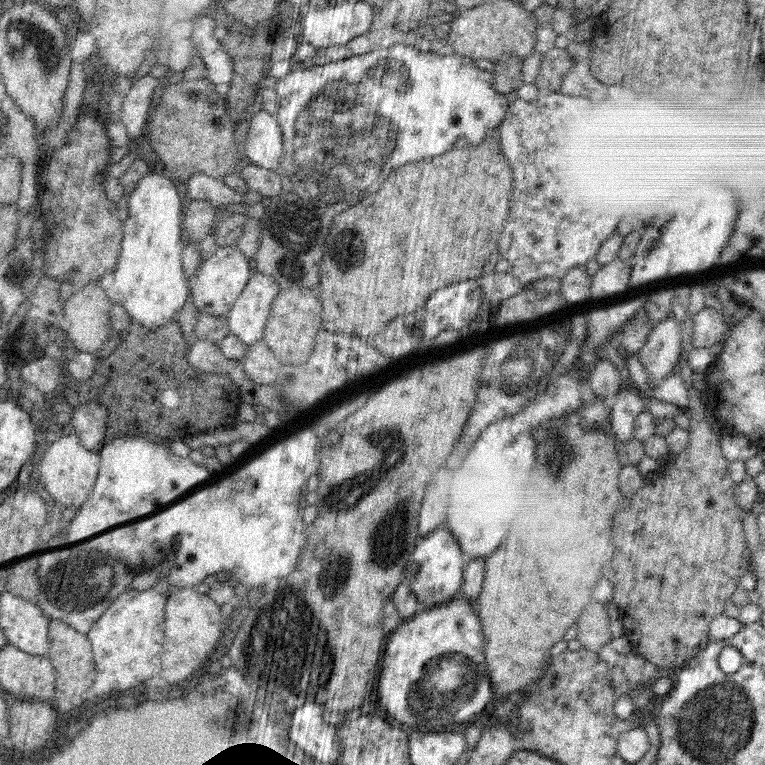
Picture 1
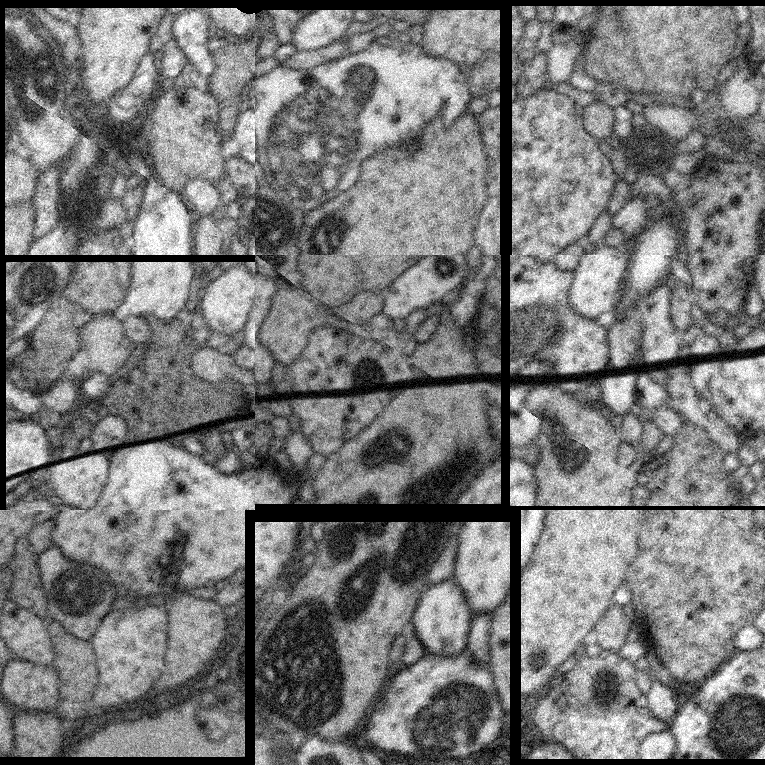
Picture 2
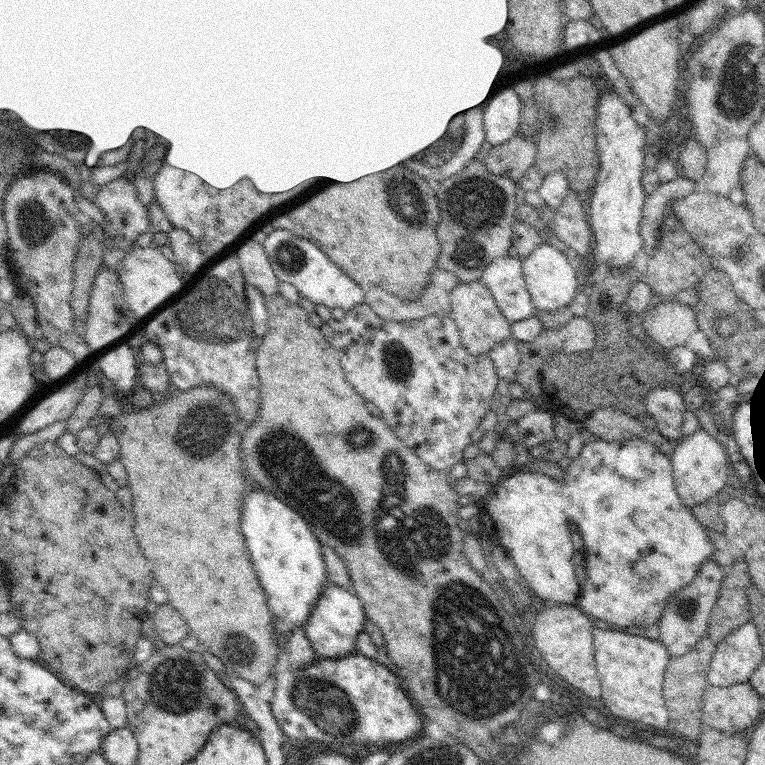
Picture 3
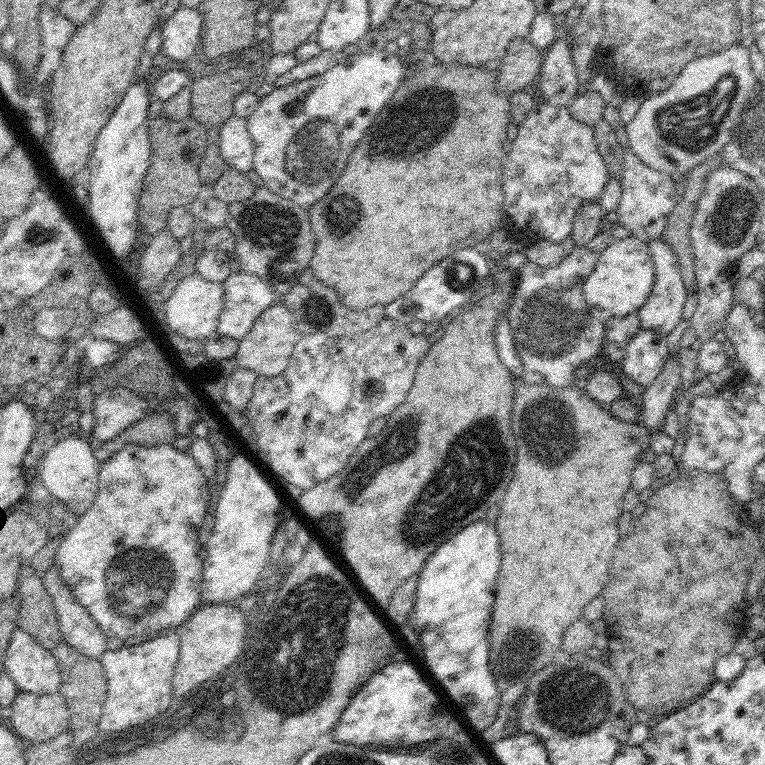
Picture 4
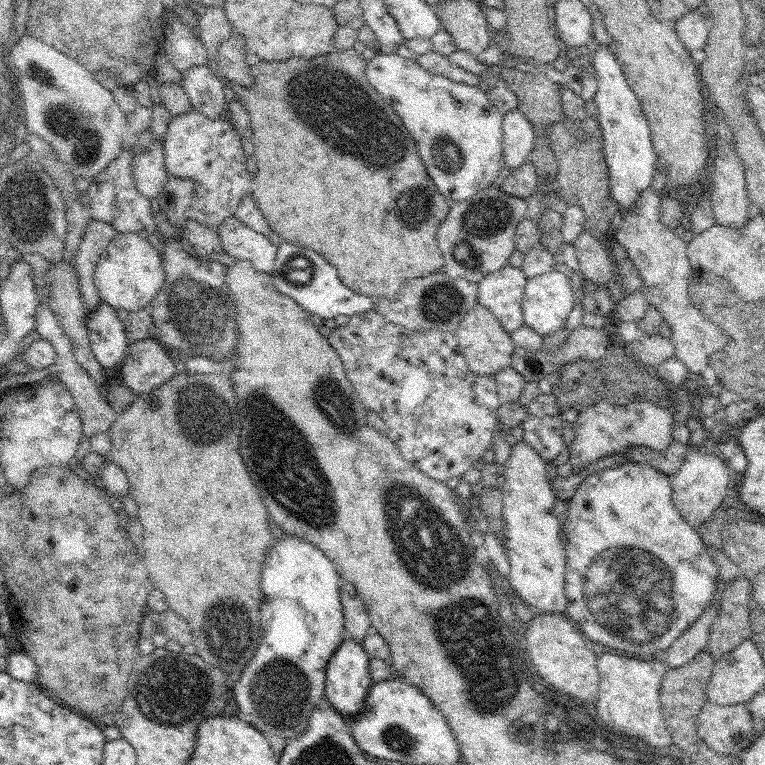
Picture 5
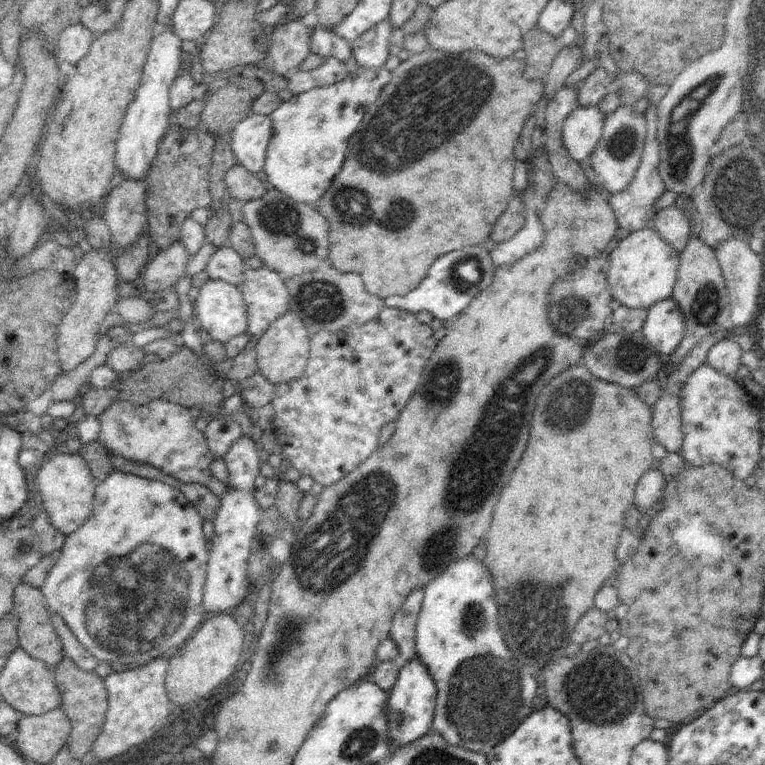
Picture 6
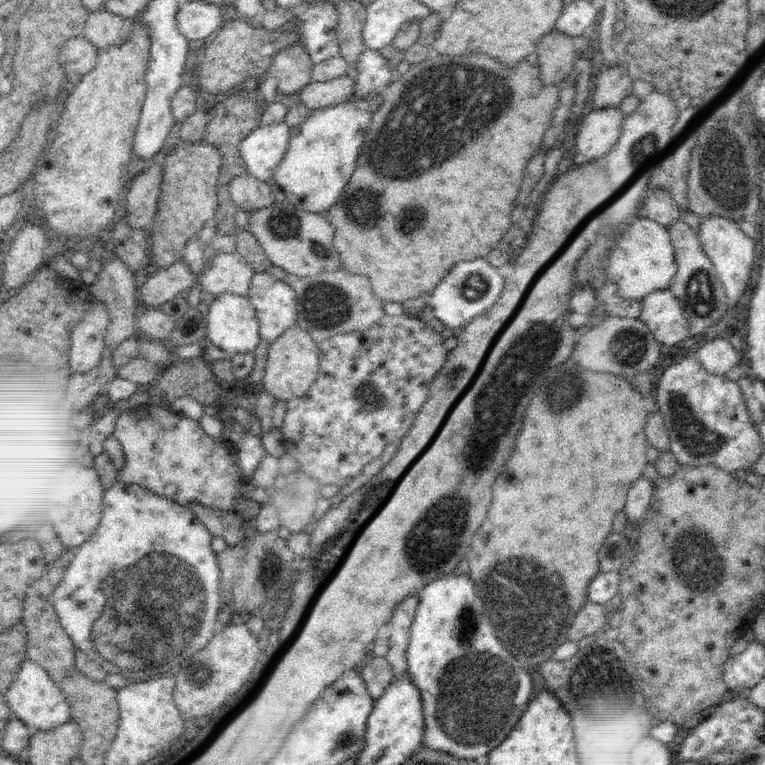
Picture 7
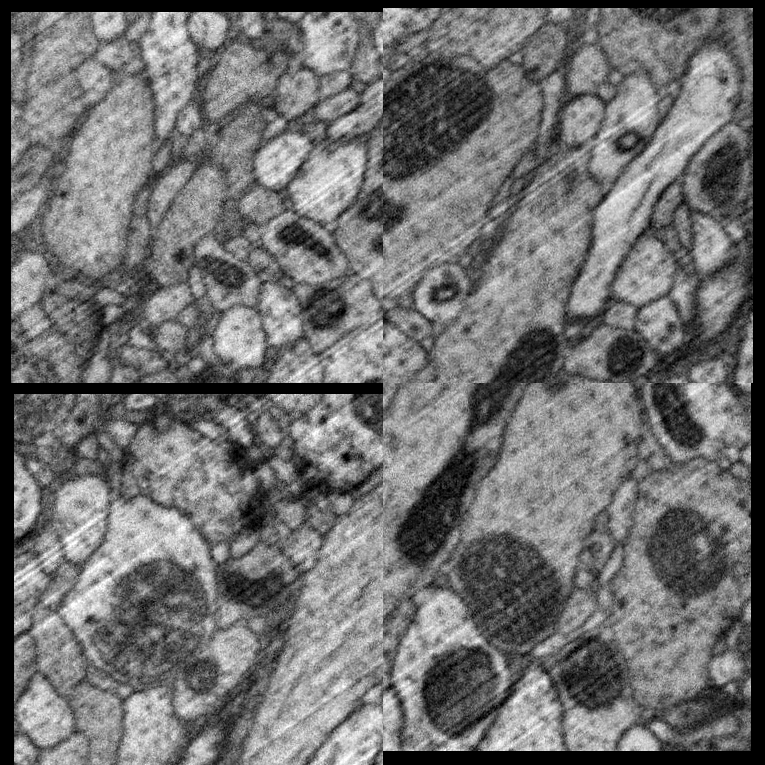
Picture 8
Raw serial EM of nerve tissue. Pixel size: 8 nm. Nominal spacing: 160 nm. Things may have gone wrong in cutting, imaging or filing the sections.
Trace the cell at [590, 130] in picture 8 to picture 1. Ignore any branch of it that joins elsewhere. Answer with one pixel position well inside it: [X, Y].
[566, 197]

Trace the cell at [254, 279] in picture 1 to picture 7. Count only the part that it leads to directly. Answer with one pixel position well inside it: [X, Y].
[276, 304]

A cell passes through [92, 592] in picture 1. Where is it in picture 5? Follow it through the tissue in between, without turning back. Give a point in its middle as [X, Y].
[693, 640]

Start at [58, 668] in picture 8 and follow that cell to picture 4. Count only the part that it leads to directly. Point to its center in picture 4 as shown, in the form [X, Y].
[37, 615]

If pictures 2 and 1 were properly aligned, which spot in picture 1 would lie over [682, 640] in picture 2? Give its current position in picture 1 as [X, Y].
[659, 639]

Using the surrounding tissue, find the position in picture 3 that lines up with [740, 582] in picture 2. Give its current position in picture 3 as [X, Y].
[36, 577]

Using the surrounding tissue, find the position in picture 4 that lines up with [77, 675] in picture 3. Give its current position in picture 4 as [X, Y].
[673, 689]

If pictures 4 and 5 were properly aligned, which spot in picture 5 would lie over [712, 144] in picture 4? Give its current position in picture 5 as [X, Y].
[49, 142]

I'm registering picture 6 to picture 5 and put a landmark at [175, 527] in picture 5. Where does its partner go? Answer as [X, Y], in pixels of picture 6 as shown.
[589, 527]

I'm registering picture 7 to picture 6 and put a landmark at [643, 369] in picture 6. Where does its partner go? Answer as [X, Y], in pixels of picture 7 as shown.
[636, 363]

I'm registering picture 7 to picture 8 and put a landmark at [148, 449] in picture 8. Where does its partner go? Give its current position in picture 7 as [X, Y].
[141, 444]

